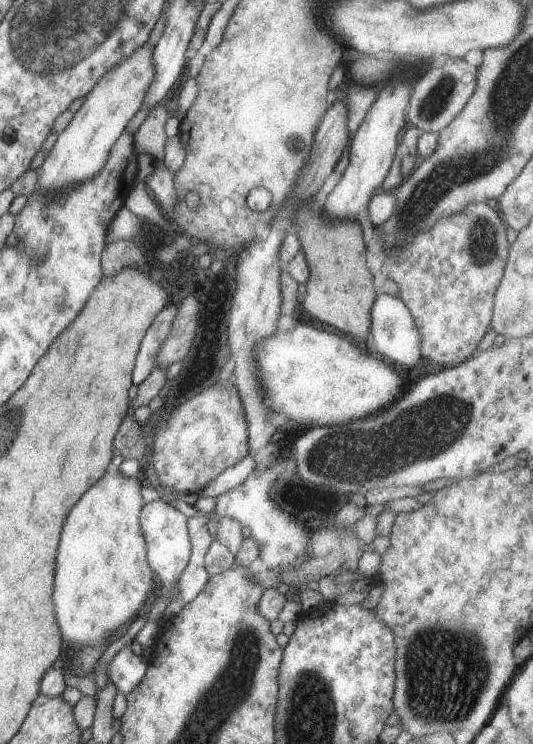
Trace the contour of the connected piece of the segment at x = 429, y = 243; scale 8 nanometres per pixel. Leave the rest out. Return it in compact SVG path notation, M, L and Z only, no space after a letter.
M484 202L468 203L461 212L441 215L434 225L425 232L418 232L403 245L394 245L387 250L381 272L396 283L398 299L410 310L420 334L420 353L436 364L446 368L456 367L472 357L476 346L491 328L494 298L501 284L509 246L506 226Z

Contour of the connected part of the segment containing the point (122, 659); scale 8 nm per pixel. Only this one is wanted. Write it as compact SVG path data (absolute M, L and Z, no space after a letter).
M127 644L106 667L108 681L127 696L144 679L148 666L140 652Z

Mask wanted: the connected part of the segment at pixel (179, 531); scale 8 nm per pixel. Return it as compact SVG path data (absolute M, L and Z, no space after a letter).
M159 500L145 504L139 515L139 524L147 543L147 562L162 586L161 605L171 600L179 579L183 576L191 556L191 541L187 530L187 517L170 503Z

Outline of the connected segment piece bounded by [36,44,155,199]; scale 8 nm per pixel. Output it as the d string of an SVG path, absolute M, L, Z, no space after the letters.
M147 44L138 48L126 61L106 72L86 96L84 104L66 129L59 133L56 144L38 170L40 178L37 180L36 192L40 197L60 197L91 182L104 169L116 140L143 105L148 88L153 84L153 48Z

